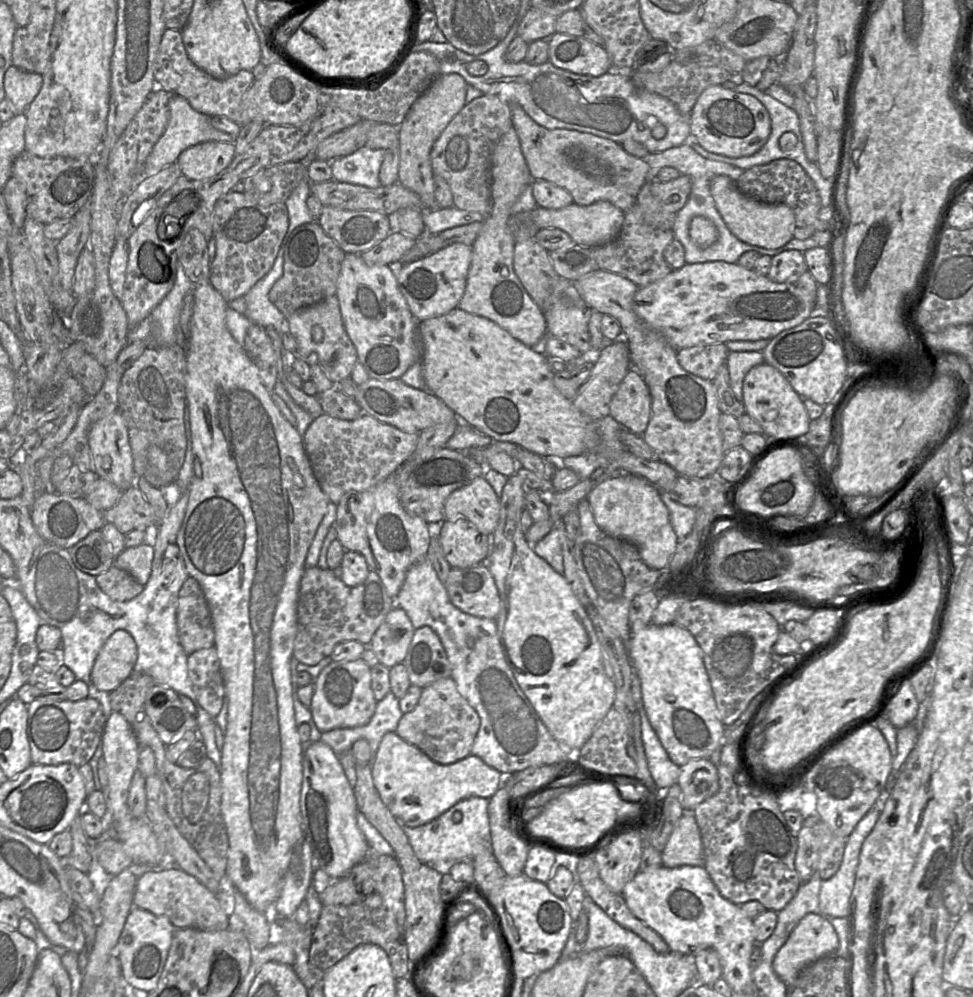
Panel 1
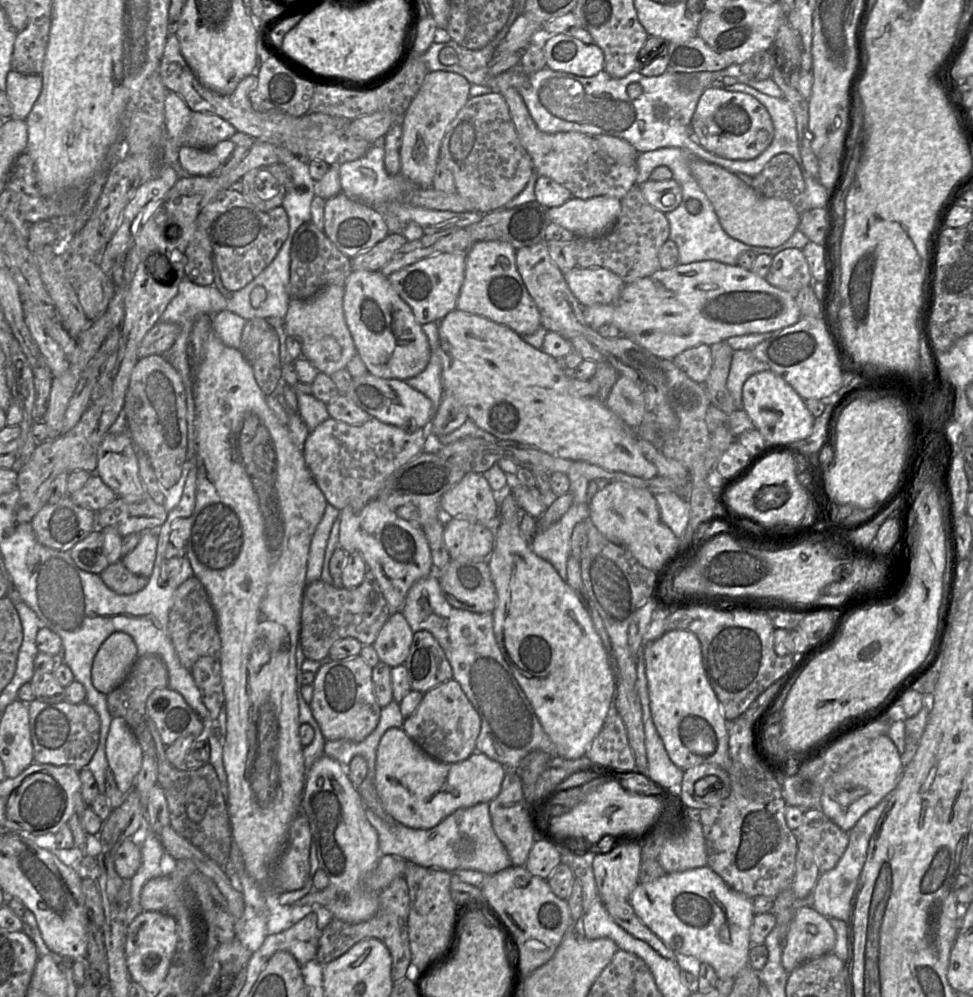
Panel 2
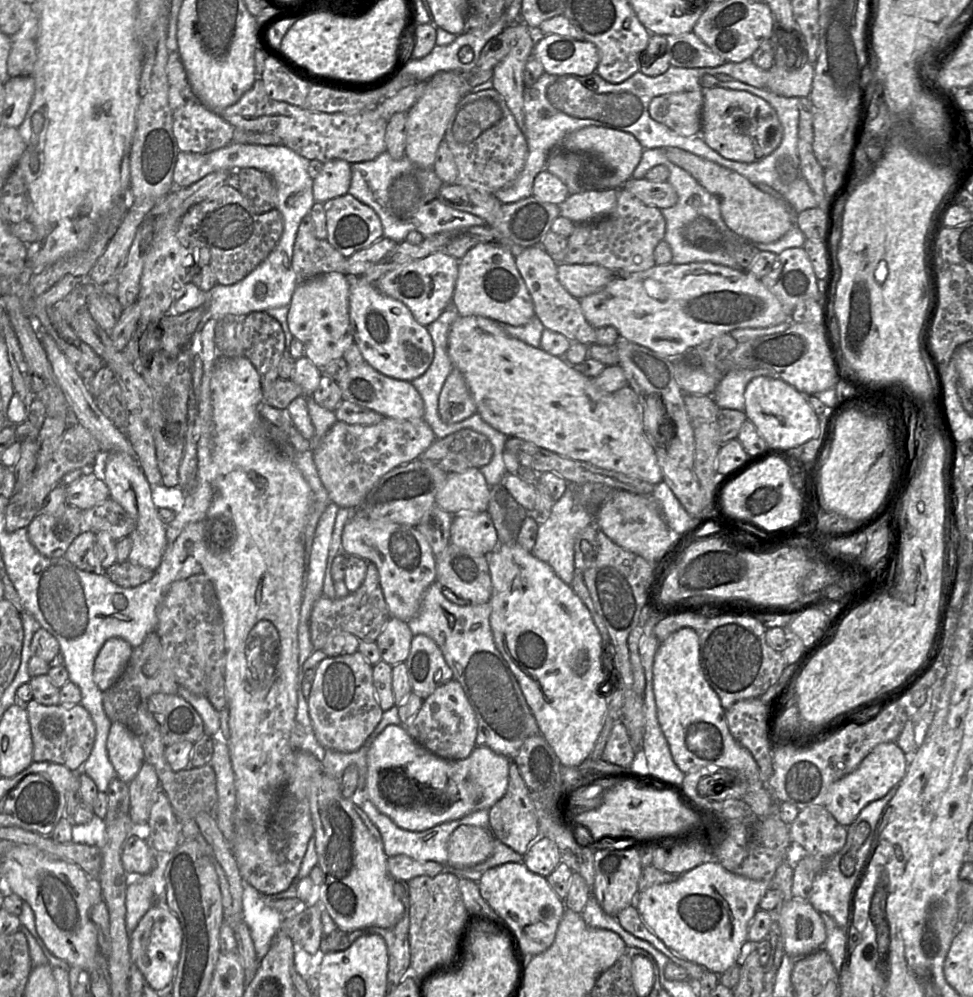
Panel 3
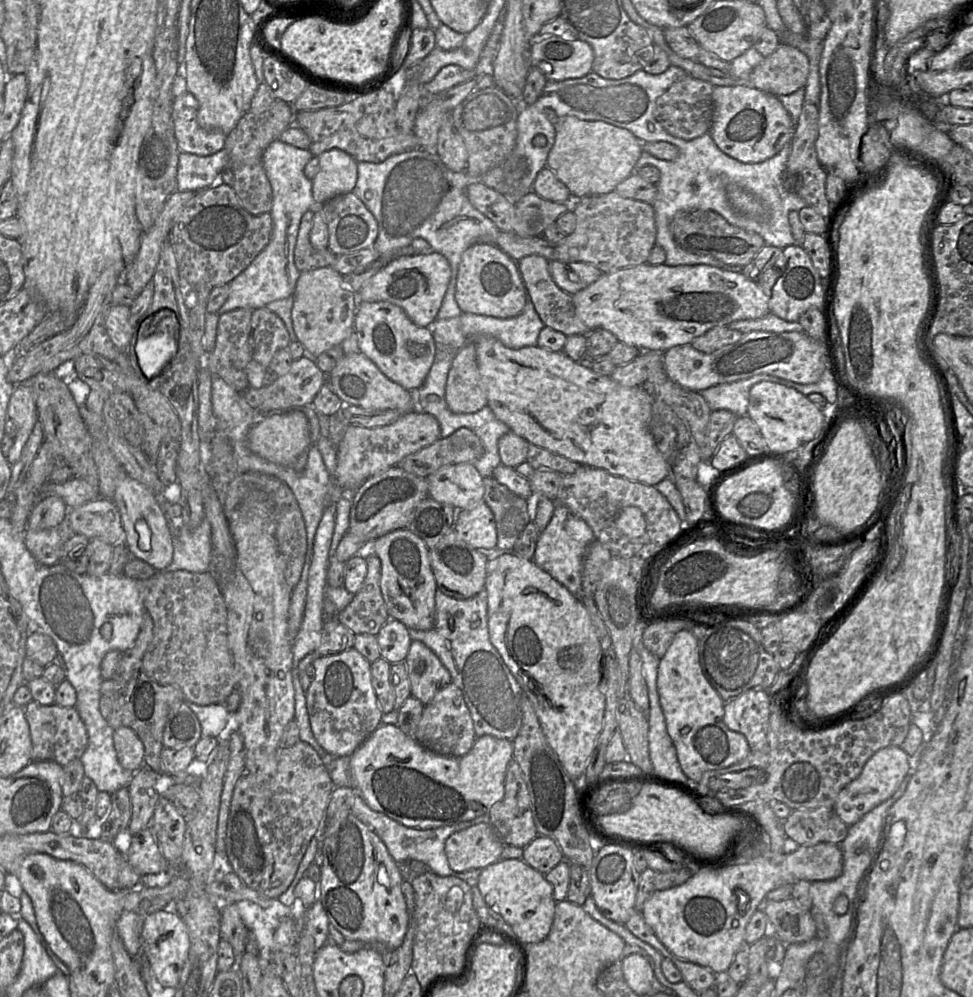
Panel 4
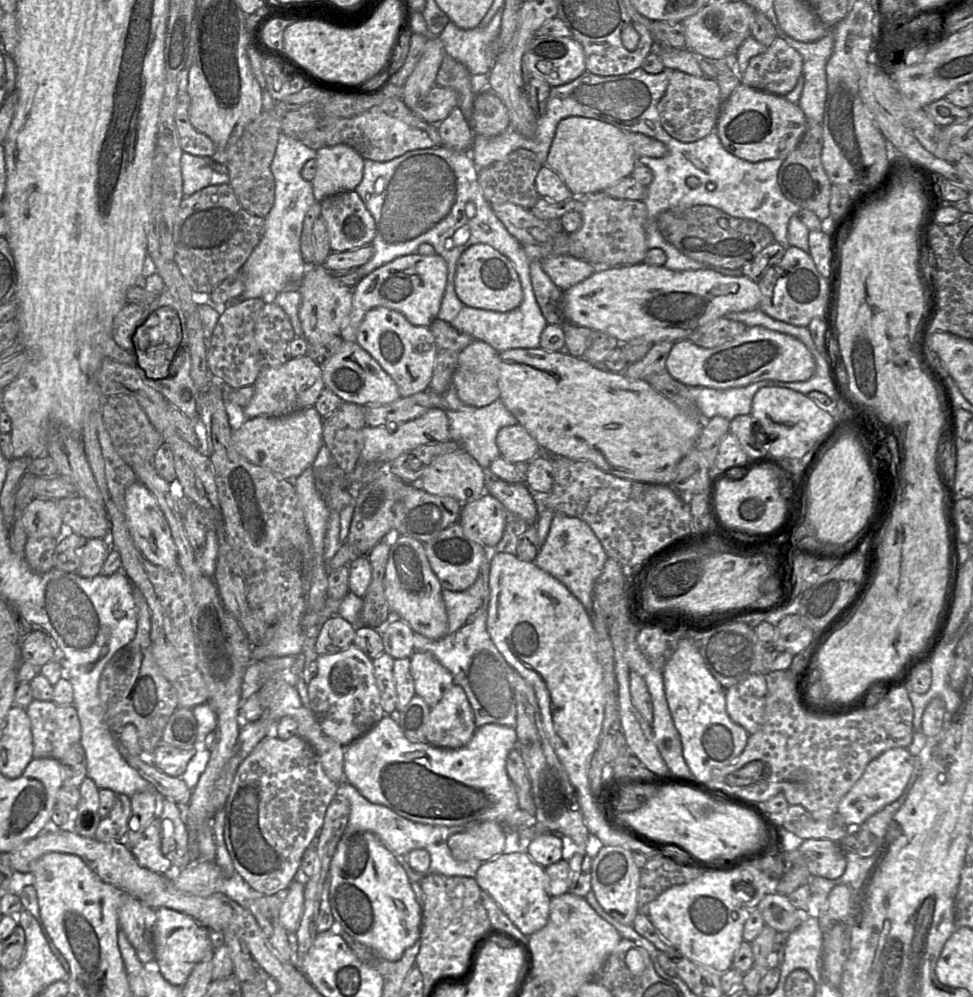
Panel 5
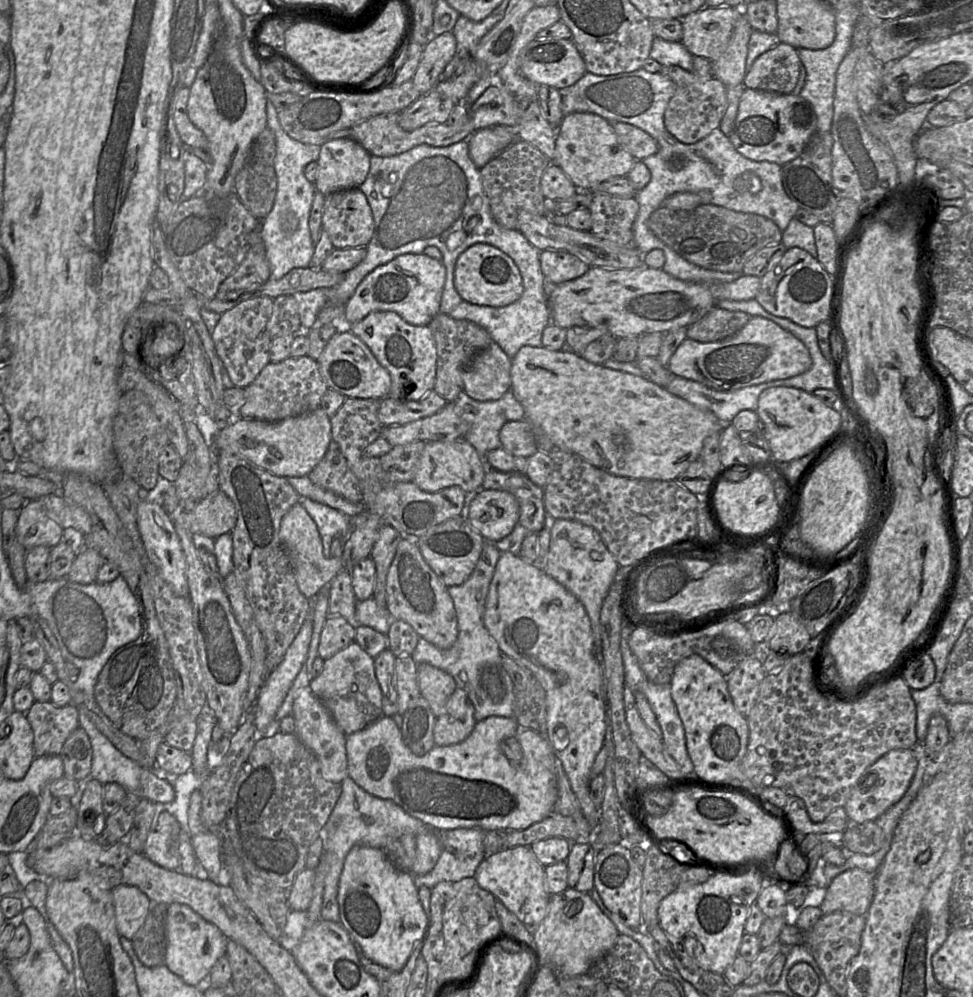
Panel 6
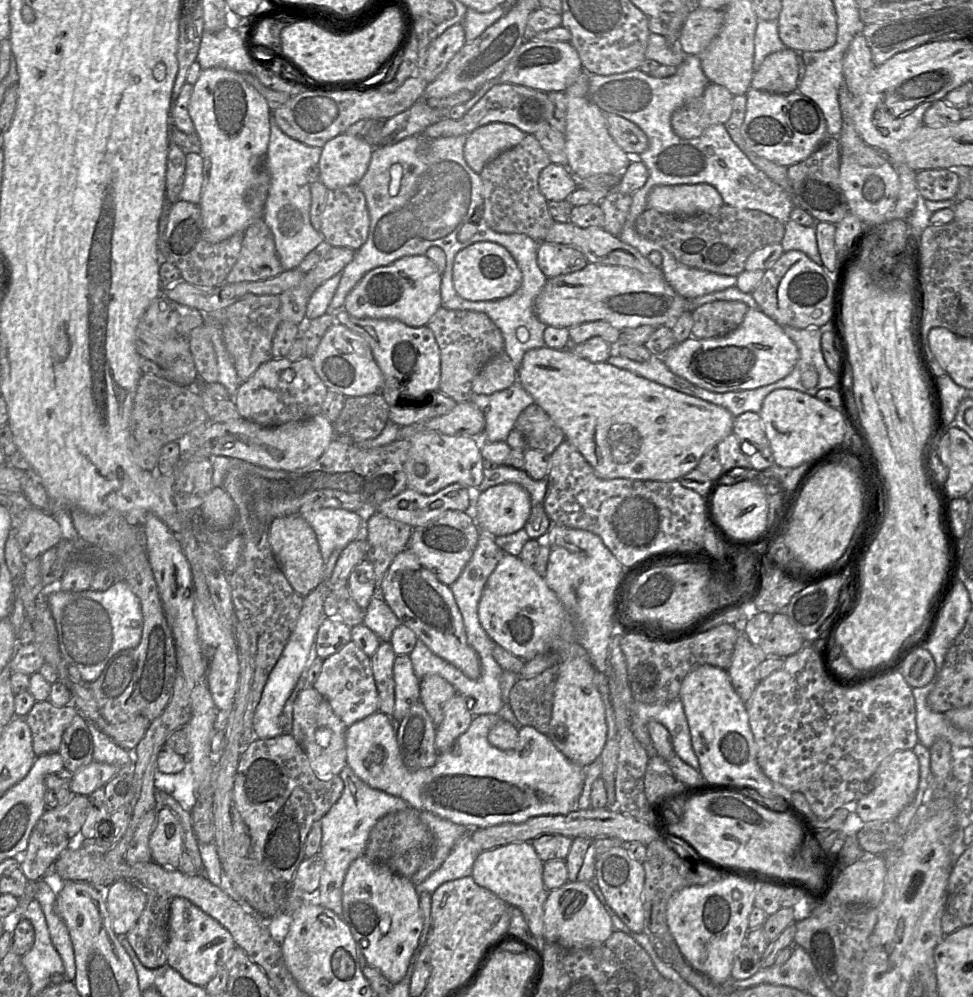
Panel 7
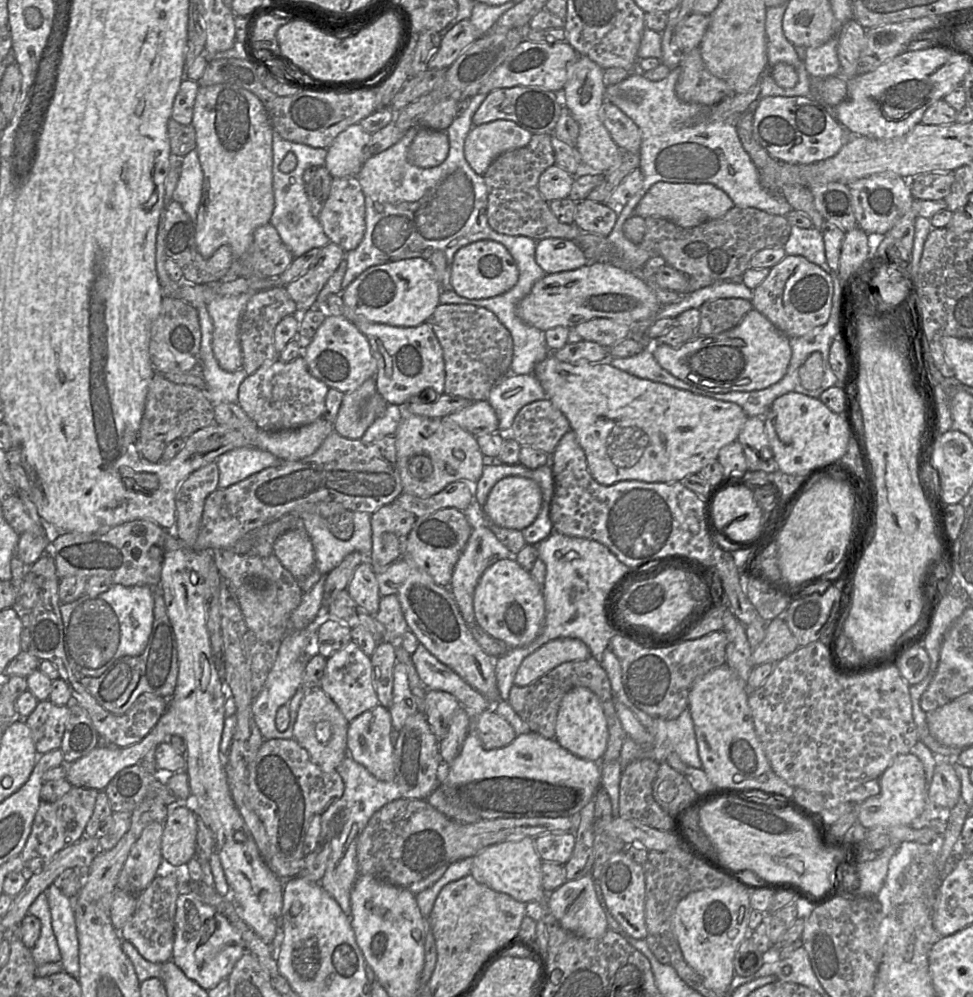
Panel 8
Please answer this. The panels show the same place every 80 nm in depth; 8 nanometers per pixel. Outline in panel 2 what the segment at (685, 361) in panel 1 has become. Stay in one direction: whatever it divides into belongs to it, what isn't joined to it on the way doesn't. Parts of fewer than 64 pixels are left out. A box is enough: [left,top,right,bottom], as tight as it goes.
[673,344,712,383]

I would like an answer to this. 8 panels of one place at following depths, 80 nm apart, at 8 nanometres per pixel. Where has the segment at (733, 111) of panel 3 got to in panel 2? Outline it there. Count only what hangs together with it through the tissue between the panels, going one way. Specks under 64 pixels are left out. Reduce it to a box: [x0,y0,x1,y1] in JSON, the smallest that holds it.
[692,87,774,160]

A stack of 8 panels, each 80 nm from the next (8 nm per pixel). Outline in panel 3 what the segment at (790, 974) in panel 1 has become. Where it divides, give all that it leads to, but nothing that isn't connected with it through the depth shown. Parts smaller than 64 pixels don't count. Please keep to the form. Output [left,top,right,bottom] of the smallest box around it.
[769,898,825,959]

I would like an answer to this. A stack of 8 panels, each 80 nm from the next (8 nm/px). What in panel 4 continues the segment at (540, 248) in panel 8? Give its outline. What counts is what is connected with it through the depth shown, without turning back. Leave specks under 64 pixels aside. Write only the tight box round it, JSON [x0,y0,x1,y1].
[549,261,603,296]

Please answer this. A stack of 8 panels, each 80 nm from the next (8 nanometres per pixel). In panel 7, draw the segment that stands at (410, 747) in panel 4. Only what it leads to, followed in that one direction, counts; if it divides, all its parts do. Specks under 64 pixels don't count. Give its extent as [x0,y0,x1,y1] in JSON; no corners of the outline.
[347,711,584,828]

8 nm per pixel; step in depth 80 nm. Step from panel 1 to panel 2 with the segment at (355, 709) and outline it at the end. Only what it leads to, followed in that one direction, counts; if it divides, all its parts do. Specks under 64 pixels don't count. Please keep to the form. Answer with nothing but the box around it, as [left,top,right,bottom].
[310,655,381,740]

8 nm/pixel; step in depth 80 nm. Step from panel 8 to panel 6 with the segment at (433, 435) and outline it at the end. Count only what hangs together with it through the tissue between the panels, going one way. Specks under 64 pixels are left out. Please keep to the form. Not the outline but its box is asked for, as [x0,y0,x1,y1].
[413,440,485,493]

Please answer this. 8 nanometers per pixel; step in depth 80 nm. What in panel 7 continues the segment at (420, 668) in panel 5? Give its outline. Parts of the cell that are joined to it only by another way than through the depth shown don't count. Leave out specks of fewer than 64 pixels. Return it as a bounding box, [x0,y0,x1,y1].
[420,675,456,727]

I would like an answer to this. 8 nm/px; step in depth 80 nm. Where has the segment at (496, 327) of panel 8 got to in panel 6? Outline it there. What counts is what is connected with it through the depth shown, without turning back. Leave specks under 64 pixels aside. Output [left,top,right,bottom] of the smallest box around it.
[428,313,494,402]

